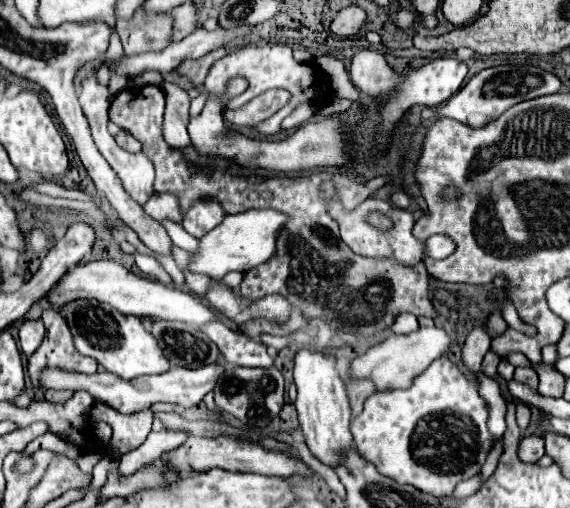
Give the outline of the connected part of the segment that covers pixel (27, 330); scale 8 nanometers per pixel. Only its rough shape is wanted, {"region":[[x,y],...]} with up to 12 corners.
{"region":[[24,321],[20,347],[30,357],[44,341],[42,321]]}

